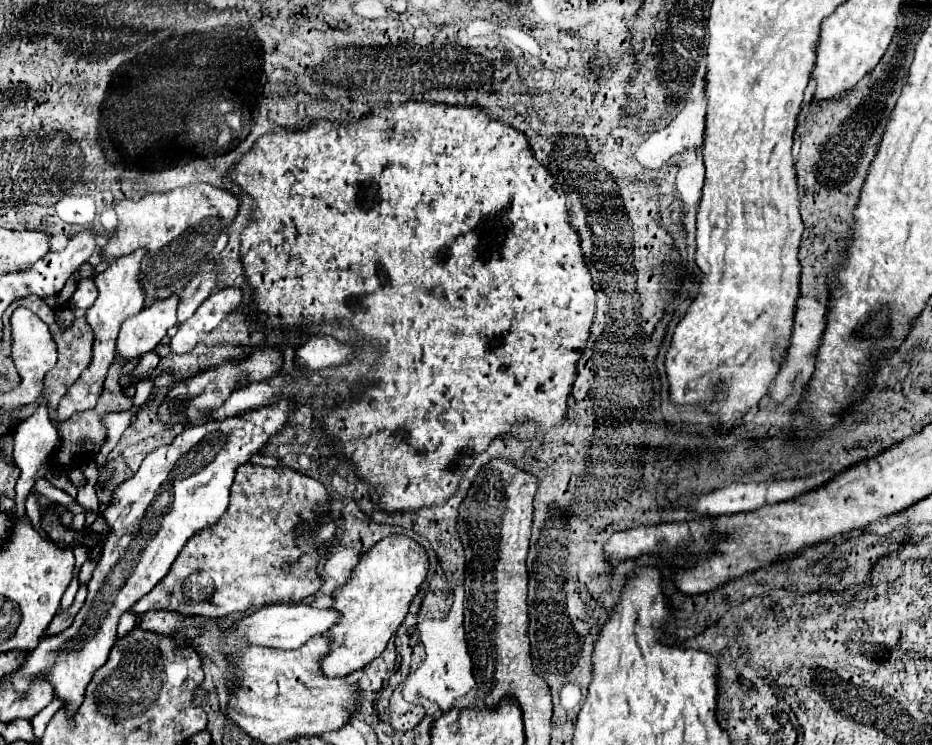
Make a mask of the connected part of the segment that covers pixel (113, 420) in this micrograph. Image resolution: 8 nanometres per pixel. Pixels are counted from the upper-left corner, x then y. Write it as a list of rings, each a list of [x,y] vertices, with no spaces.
[[[126,410],[126,412],[110,412],[104,416],[104,426],[108,430],[108,442],[104,444],[102,452],[96,456],[96,464],[98,468],[102,470],[102,462],[106,460],[108,452],[114,448],[114,444],[118,444],[122,432],[130,426],[130,420],[132,420],[132,410]]]

